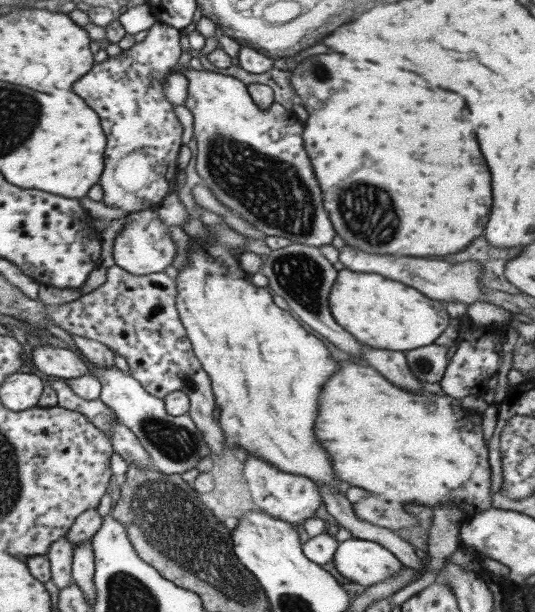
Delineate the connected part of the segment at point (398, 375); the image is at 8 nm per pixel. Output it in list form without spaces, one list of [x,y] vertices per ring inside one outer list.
[[[361,346],[361,362],[370,365],[392,384],[408,388],[410,392],[425,390],[425,385],[416,380],[407,367],[404,353]]]

